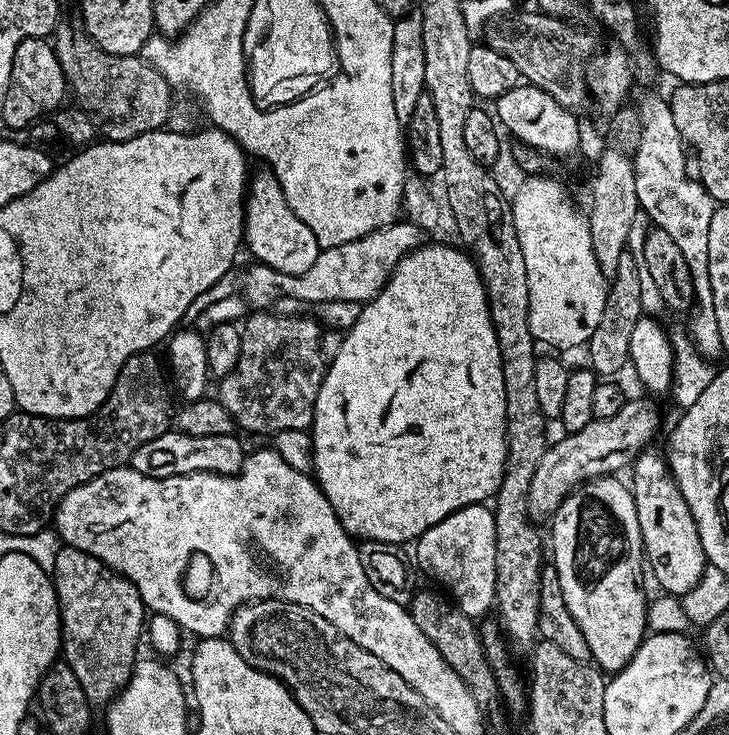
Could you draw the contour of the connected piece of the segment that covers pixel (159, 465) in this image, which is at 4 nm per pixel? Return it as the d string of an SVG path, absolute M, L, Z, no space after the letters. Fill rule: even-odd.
M175 430L163 432L158 438L138 446L134 450L130 466L146 478L174 478L189 476L195 472L213 472L219 476L235 476L244 464L246 448L240 445L239 435L215 436L214 438L194 438L194 434L182 434Z

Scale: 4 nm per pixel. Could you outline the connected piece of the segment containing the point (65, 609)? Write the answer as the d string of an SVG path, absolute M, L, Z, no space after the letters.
M67 546L61 547L61 552L56 556L56 576L54 575L54 583L56 585L56 597L60 603L60 627L62 629L62 656L63 659L72 667L74 674L78 674L78 682L82 682L82 690L86 694L86 698L93 705L107 705L109 702L116 699L120 695L120 690L128 685L128 679L132 677L132 668L135 666L138 659L136 647L139 646L140 640L142 644L142 633L146 628L146 609L142 598L138 594L136 587L130 583L124 576L119 576L117 572L107 568L102 561L94 558L90 554L86 554L77 548Z

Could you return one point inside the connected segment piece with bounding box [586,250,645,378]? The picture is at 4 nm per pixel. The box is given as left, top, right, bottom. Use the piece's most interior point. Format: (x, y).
(608, 348)

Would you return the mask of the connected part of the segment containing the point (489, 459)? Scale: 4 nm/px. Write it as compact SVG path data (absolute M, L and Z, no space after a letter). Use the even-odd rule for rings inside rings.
M428 242L402 257L392 271L388 285L360 308L360 317L343 333L342 348L332 363L327 365L324 381L320 383L310 429L312 472L341 526L353 538L401 546L407 545L407 540L415 542L424 531L442 522L448 515L472 504L483 504L495 497L504 477L508 453L506 386L502 378L502 358L498 354L498 338L494 334L488 295L480 271L476 269L476 261L467 251L456 248L451 248L448 244Z

